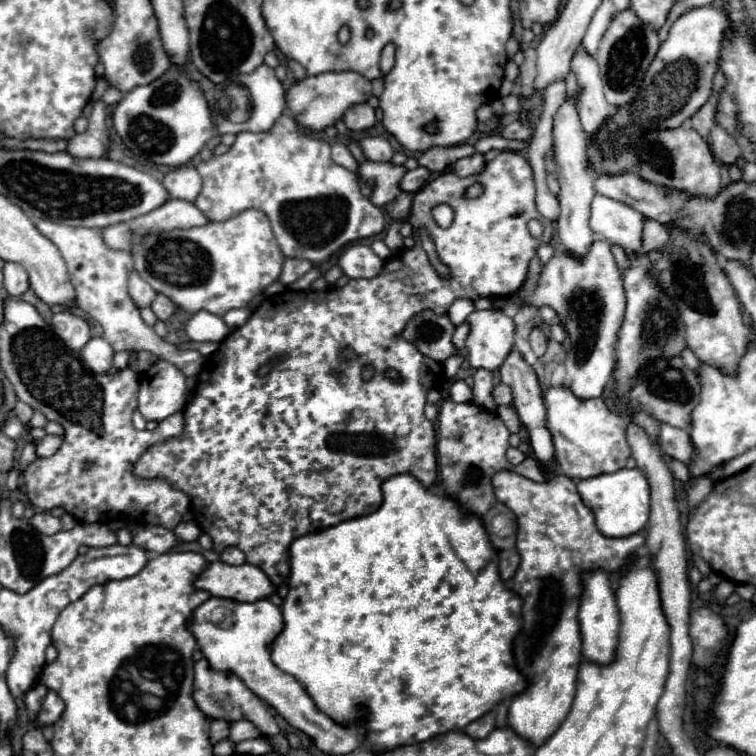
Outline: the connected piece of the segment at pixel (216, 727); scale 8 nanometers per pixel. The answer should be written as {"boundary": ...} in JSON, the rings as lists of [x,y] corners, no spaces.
{"boundary":[[[212,720],[212,726],[210,726],[210,740],[212,740],[212,744],[228,738],[228,732],[230,732],[230,722],[226,722],[226,720]]]}

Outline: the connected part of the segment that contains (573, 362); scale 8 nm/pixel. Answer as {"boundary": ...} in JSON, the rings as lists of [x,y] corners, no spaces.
{"boundary":[[[594,240],[584,260],[576,260],[566,252],[554,256],[548,264],[544,264],[538,286],[526,302],[536,308],[548,304],[556,310],[560,320],[564,320],[564,328],[568,330],[572,342],[564,360],[564,386],[570,388],[572,394],[580,400],[600,398],[616,364],[616,334],[620,330],[626,308],[622,276],[614,264],[614,258],[610,256],[610,242]]]}

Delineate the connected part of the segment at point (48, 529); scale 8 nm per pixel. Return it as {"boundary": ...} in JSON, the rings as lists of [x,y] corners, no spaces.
{"boundary":[[[38,512],[32,516],[30,524],[34,524],[34,528],[38,528],[38,532],[42,534],[56,534],[62,530],[62,522],[60,518],[52,516],[50,512]]]}

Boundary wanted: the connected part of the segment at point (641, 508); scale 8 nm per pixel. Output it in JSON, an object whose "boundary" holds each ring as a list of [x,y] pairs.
{"boundary":[[[622,468],[612,474],[600,474],[594,478],[578,480],[578,492],[586,504],[594,510],[596,526],[604,536],[622,538],[640,532],[650,518],[650,486],[640,468]]]}

